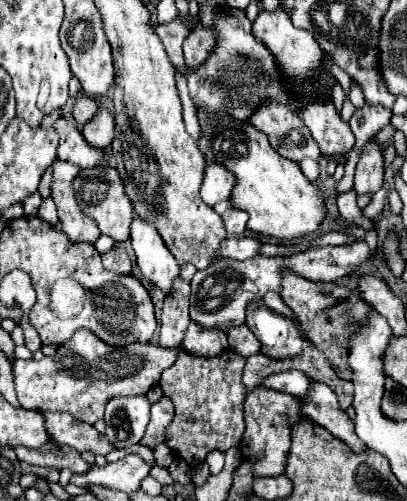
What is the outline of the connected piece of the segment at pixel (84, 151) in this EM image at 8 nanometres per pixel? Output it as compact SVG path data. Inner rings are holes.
M74 99L68 101L68 105L64 107L62 117L54 123L56 133L60 133L58 159L60 159L60 161L70 161L70 163L74 163L74 165L78 165L78 167L82 167L82 169L90 169L90 167L102 163L104 151L92 149L92 147L84 141L78 125L76 125L74 119L72 119L72 101L74 101Z

